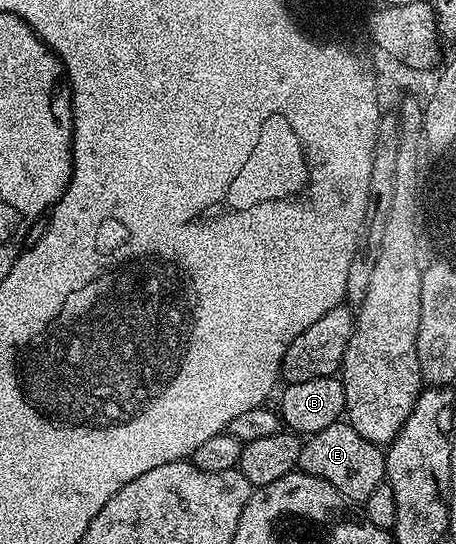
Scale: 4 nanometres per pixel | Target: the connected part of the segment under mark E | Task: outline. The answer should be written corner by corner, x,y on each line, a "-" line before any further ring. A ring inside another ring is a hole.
348,421
332,423
327,429
319,429
319,433
308,436
301,444
297,467
327,481
349,501
371,497
371,492
386,482
385,451
378,444
359,437

